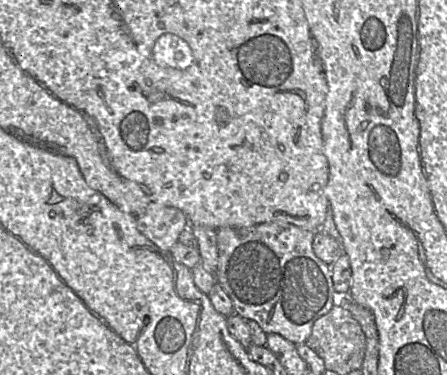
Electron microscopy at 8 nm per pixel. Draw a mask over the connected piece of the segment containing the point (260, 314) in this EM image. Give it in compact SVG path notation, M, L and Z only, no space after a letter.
M262 223L248 228L221 227L216 230L216 282L229 296L234 314L244 320L255 321L266 334L279 334L295 345L300 345L307 341L318 318L327 314L335 305L346 305L346 297L336 294L334 290L331 266L313 252L312 241L316 232L303 230L290 223Z

